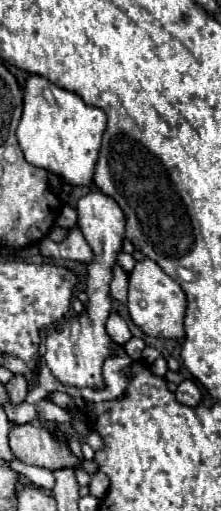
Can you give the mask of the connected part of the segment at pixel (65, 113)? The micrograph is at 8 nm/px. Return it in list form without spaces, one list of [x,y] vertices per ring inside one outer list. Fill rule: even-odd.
[[[27,76],[23,86],[23,116],[17,128],[17,140],[29,164],[55,172],[73,186],[89,184],[93,180],[93,168],[105,124],[105,112],[97,106],[87,106],[79,94],[59,88],[43,76]]]

